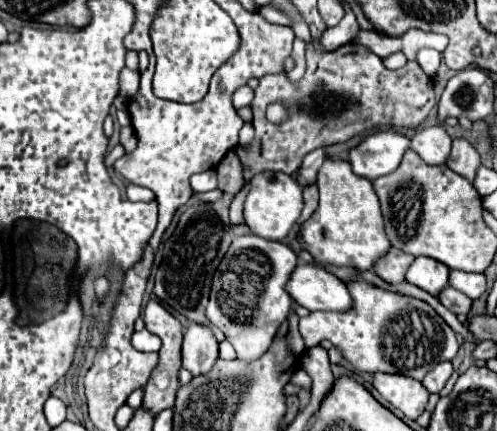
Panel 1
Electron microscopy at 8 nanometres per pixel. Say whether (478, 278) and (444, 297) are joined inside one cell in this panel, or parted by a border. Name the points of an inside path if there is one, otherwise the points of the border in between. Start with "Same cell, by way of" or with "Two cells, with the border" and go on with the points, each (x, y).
Two cells, with the border (449, 286), (458, 289), (459, 291), (461, 291), (461, 293), (464, 293), (467, 297), (470, 297), (473, 300)

